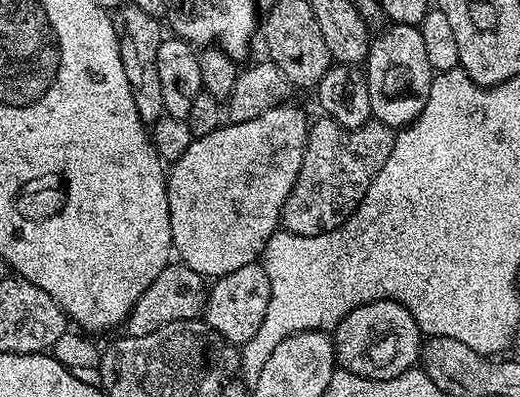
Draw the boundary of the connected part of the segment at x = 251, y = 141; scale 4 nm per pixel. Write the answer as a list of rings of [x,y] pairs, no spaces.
[[[290,105],[268,108],[256,120],[223,124],[216,132],[194,139],[188,152],[169,167],[166,191],[173,253],[182,257],[181,265],[207,280],[222,278],[228,272],[236,272],[236,268],[244,268],[244,264],[258,262],[268,240],[280,228],[284,200],[288,200],[288,192],[292,192],[296,176],[300,176],[308,137],[305,112]]]

